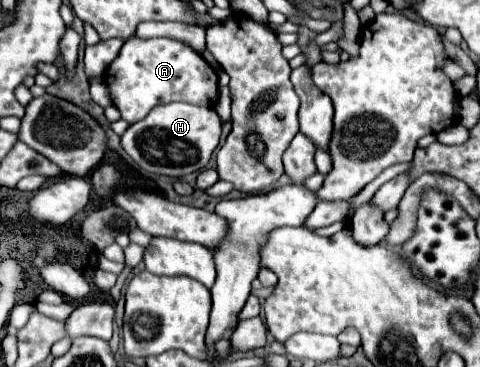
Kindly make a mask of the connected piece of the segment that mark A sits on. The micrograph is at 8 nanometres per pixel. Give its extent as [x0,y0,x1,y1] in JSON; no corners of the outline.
[104,38,218,124]

